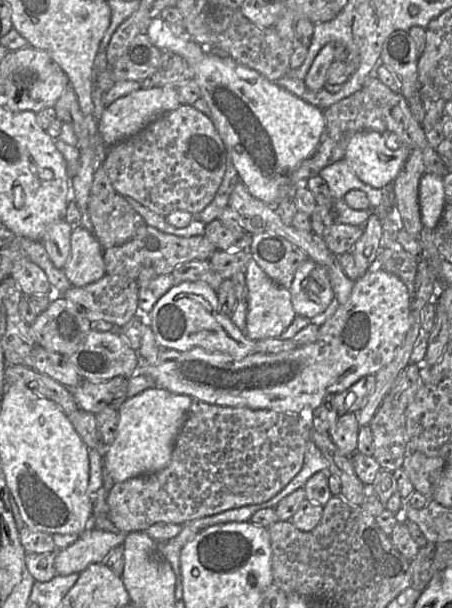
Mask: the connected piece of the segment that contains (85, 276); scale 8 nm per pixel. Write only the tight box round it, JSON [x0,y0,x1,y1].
[64,227,106,287]

